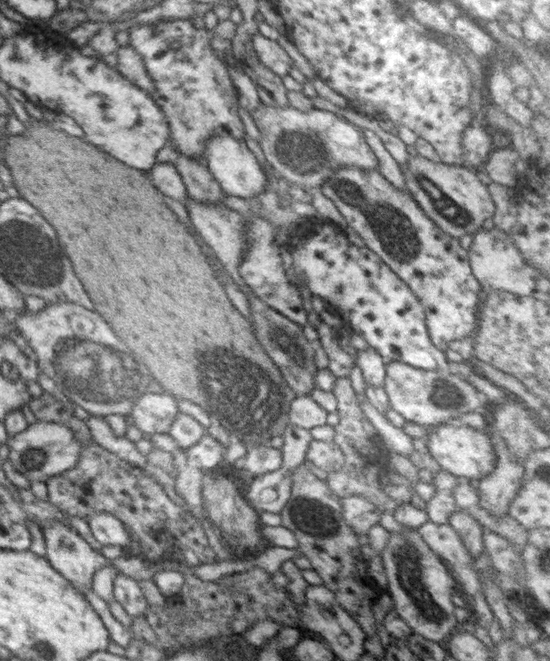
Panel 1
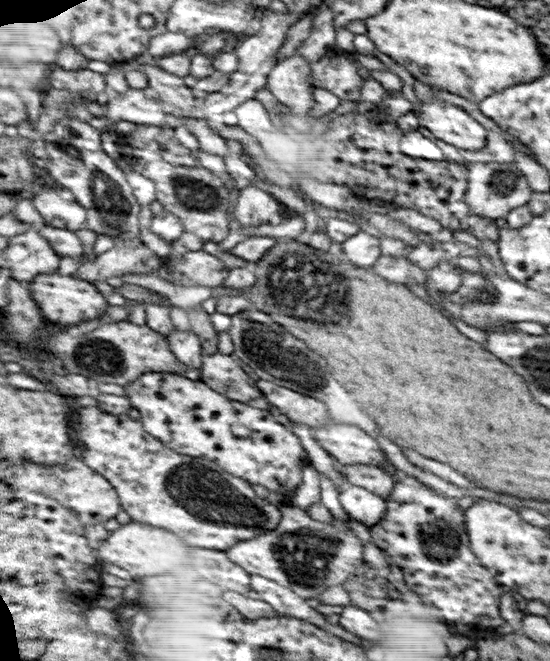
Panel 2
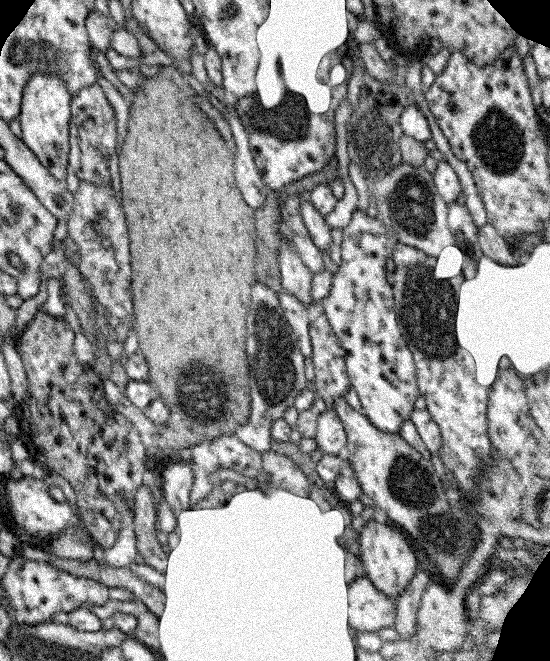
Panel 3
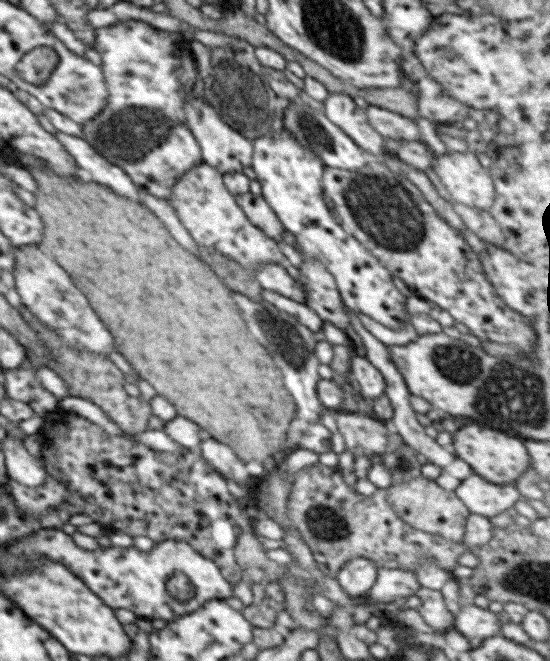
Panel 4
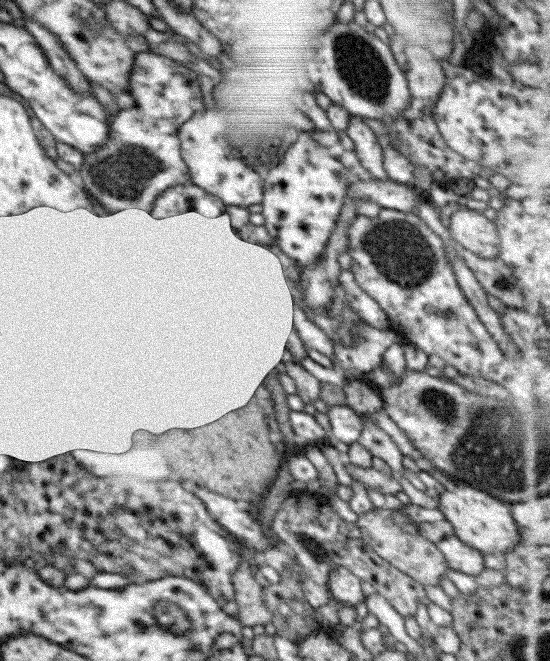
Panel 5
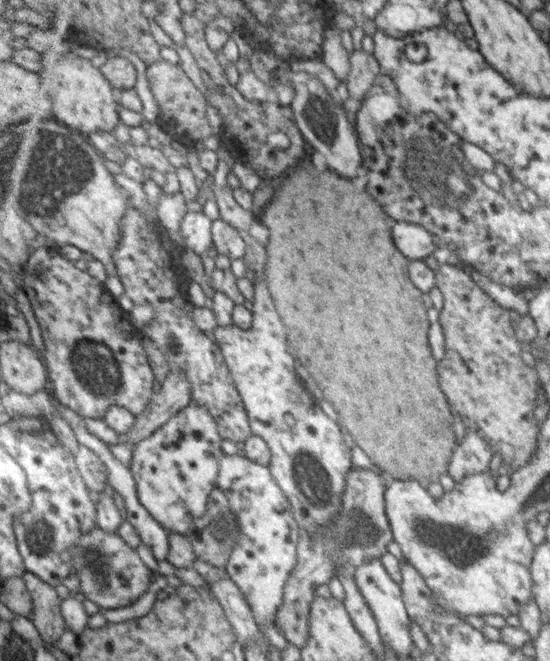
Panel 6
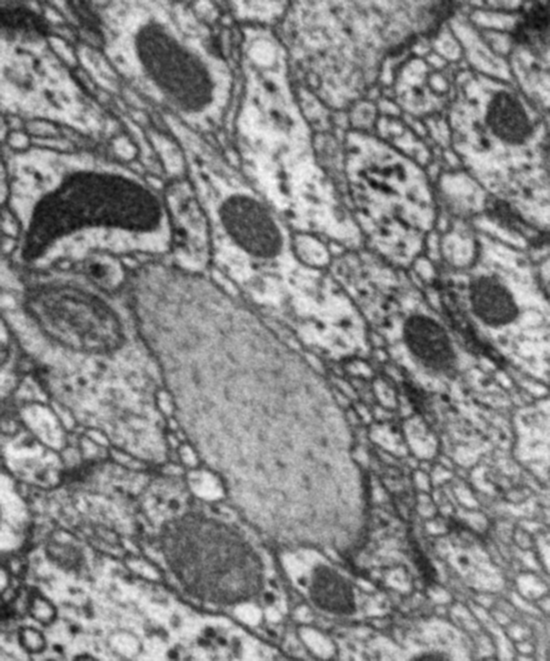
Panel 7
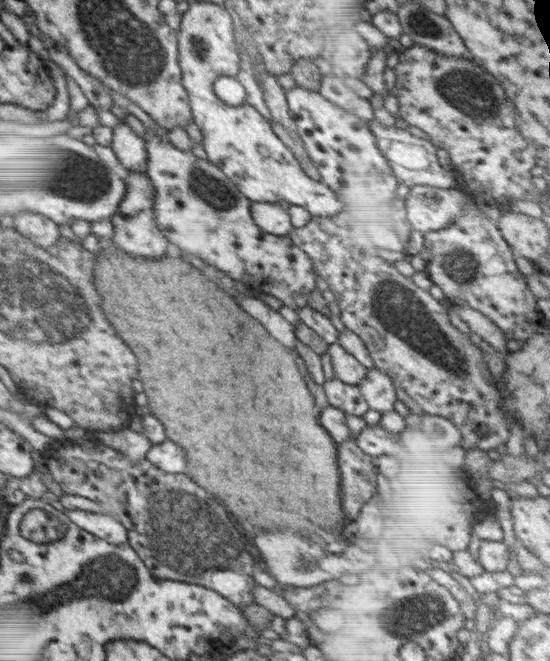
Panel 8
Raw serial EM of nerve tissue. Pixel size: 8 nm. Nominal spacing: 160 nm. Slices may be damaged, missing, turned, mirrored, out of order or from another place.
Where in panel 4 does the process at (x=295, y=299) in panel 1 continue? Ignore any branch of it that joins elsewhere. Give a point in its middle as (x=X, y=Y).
(x=303, y=314)

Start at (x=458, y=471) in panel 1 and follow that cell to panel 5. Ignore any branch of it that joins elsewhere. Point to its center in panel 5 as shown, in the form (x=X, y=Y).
(x=485, y=524)

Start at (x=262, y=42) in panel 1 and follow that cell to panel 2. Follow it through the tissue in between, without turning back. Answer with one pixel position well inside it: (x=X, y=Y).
(x=354, y=620)

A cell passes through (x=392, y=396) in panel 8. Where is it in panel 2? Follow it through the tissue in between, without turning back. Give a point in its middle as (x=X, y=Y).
(x=187, y=348)

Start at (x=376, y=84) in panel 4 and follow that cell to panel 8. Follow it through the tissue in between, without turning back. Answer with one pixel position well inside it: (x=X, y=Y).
(x=352, y=54)

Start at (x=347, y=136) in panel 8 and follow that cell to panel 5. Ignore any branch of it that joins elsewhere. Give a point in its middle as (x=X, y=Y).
(x=303, y=195)

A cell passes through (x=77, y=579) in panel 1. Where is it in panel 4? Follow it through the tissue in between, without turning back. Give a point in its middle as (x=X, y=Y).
(x=25, y=470)

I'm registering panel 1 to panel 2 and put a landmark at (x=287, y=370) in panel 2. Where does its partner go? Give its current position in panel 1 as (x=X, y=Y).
(x=288, y=334)

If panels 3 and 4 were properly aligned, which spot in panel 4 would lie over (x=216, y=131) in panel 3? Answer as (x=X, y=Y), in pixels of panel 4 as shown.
(x=100, y=172)

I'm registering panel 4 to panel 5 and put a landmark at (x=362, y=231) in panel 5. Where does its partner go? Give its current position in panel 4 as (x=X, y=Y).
(x=359, y=194)

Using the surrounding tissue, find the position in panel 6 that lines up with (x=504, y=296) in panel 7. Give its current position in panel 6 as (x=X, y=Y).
(x=79, y=353)

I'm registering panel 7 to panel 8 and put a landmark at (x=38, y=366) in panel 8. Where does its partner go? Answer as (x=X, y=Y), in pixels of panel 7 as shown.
(x=84, y=388)

